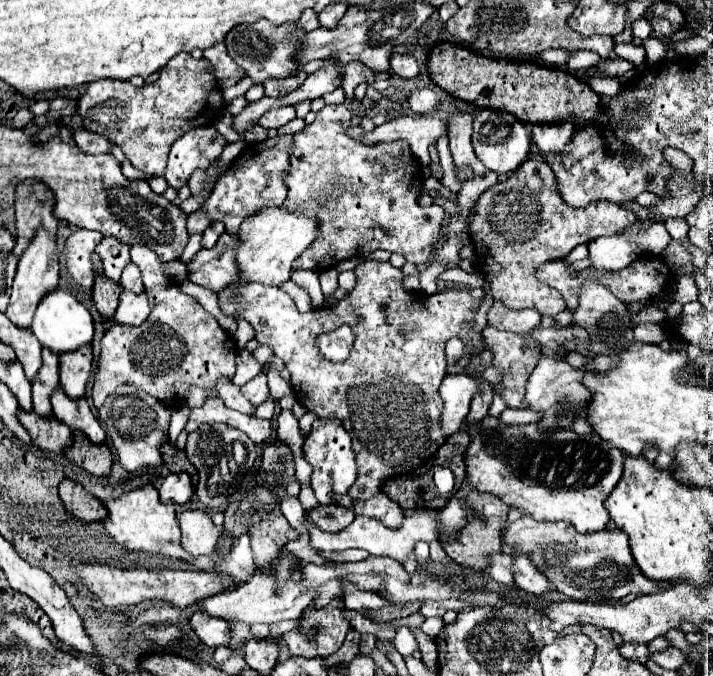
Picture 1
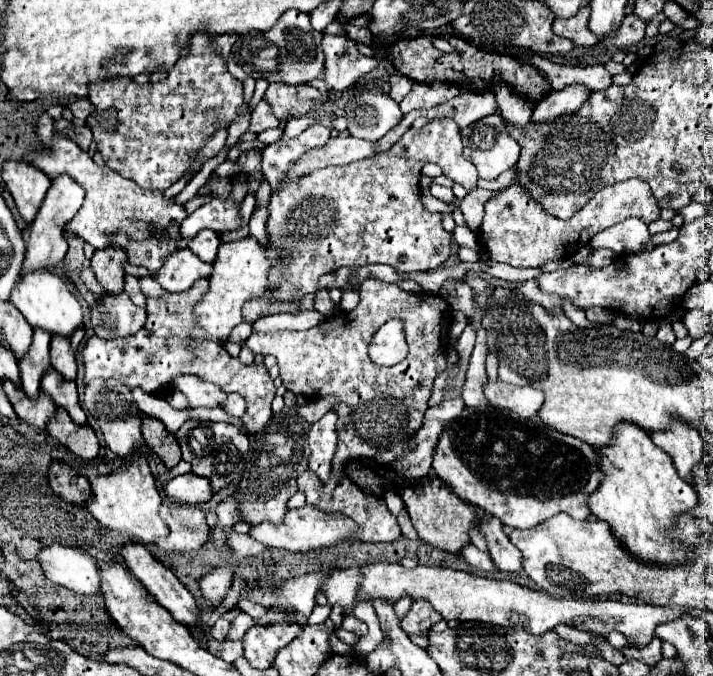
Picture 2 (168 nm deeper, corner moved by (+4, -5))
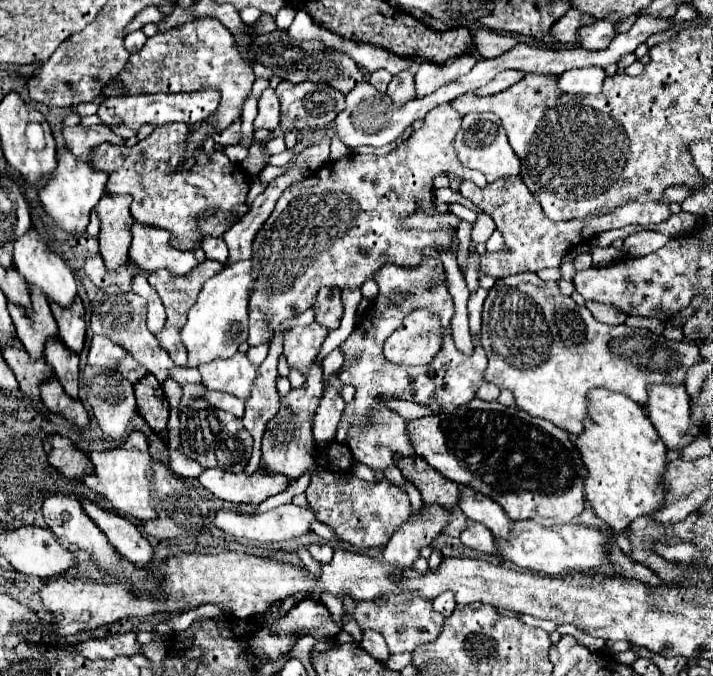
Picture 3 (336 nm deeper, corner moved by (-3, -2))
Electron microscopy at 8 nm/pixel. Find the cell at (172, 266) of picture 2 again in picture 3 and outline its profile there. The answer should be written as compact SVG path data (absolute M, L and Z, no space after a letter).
M140 222L132 224L132 246L130 258L144 272L156 272L160 268L174 276L186 276L200 262L192 250L176 250L168 244L168 232L152 228Z

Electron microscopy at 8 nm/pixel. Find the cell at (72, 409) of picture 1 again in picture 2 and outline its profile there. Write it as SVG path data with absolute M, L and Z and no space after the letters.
M53 367L47 369L49 373L43 375L41 379L41 391L45 391L57 407L63 407L67 409L67 413L71 415L73 421L77 423L87 423L87 417L79 405L79 399L77 399L77 387L75 387L75 381L67 381L61 377L61 373L57 373Z

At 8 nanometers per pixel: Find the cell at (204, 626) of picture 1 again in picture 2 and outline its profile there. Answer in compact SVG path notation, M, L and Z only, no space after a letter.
M127 541L127 543L121 547L119 555L123 557L125 565L129 565L127 569L133 573L133 577L139 579L139 581L145 585L145 589L157 599L157 603L159 603L161 607L165 607L165 609L167 609L179 623L183 623L185 627L193 629L193 627L197 625L197 621L199 621L199 609L197 609L197 603L195 603L193 595L185 589L185 585L183 585L165 565L159 563L143 545L133 543L133 541Z

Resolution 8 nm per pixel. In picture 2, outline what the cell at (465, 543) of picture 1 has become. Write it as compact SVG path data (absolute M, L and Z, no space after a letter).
M425 477L419 481L417 487L405 487L401 491L401 499L405 503L405 507L409 509L411 515L411 523L419 535L419 539L423 539L429 545L435 545L439 549L445 549L449 553L459 553L461 547L465 547L469 543L469 529L477 525L477 511L473 505L465 503L463 499L459 499L451 489L447 489L445 485L439 485L441 479L439 477Z

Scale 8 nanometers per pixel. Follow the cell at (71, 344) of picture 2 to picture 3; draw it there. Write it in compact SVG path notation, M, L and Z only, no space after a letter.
M80 298L74 300L72 308L60 308L54 304L52 314L58 324L58 340L74 354L80 354L82 346L84 346L84 336L86 336L84 306L82 306Z

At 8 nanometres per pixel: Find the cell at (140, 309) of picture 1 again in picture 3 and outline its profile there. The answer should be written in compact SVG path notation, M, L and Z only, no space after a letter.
M100 290L96 294L96 300L92 302L92 318L90 328L94 334L102 334L110 338L112 342L124 346L152 376L156 376L158 382L164 382L168 378L174 378L180 386L184 384L200 384L200 372L196 368L182 368L174 366L170 356L158 346L158 340L146 326L146 300L134 292L110 292Z

